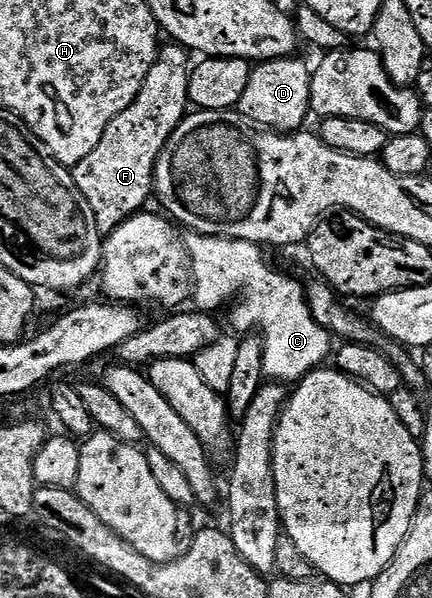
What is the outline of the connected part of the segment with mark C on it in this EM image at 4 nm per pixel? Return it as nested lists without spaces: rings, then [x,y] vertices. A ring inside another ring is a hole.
[[[195,233],[185,234],[183,240],[192,262],[195,306],[199,310],[216,313],[223,303],[240,295],[232,311],[232,323],[240,333],[258,333],[263,339],[265,380],[295,385],[311,371],[323,368],[327,359],[329,362],[334,351],[334,336],[314,321],[308,307],[305,284],[275,271],[263,255],[265,252],[261,244]]]

